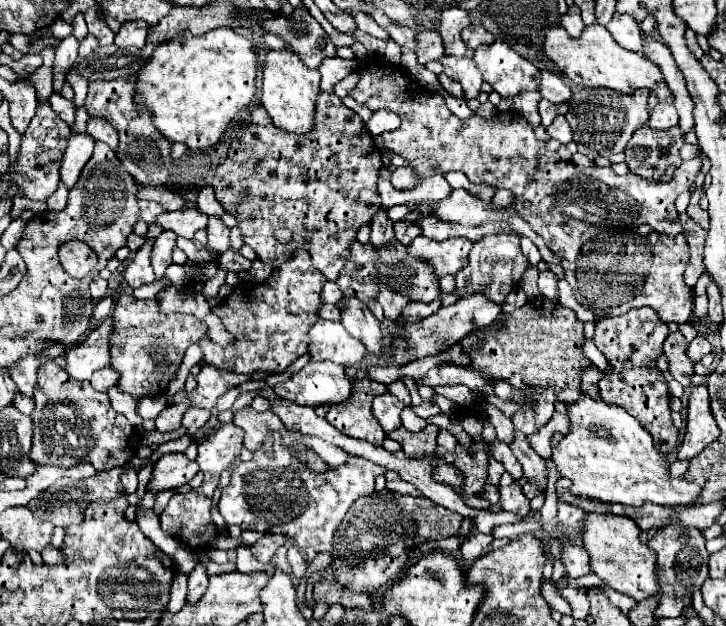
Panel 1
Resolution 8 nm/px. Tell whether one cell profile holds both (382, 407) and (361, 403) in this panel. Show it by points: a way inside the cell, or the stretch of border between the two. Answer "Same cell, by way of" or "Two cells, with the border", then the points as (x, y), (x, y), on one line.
Two cells, with the border (386, 433), (373, 415), (372, 402), (375, 397), (388, 391)

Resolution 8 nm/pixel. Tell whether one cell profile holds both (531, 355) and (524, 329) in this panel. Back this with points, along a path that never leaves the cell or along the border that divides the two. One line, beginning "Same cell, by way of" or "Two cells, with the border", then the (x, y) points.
Same cell, by way of (525, 344)

